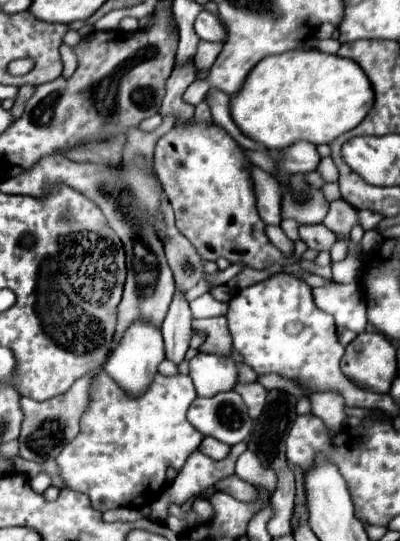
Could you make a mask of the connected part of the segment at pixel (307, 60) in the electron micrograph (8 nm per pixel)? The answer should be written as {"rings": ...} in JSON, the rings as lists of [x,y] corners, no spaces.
{"rings":[[[286,51],[260,61],[248,75],[240,97],[232,97],[232,117],[242,133],[268,149],[286,149],[296,141],[332,143],[364,121],[374,105],[374,89],[352,59],[320,51]]]}

